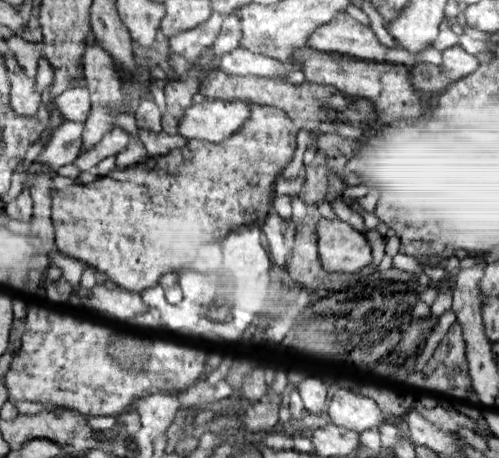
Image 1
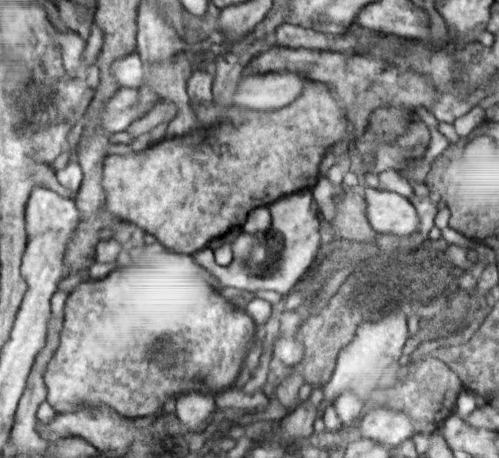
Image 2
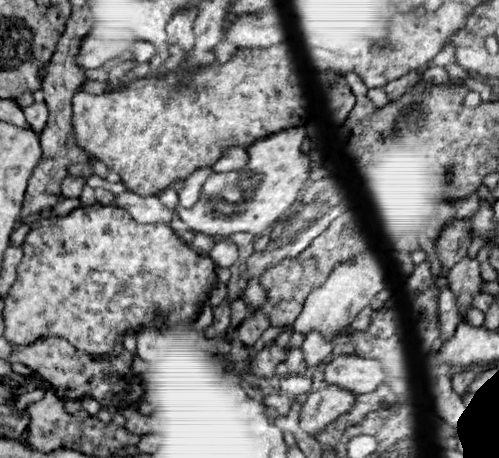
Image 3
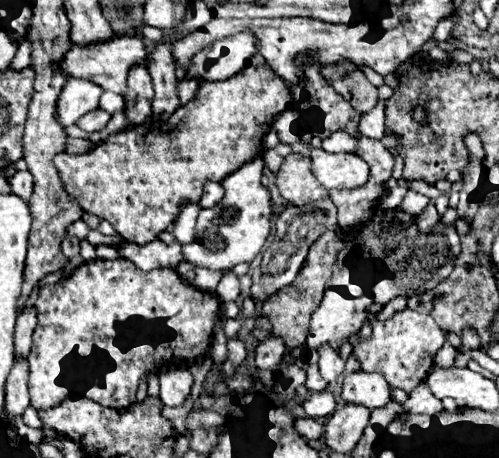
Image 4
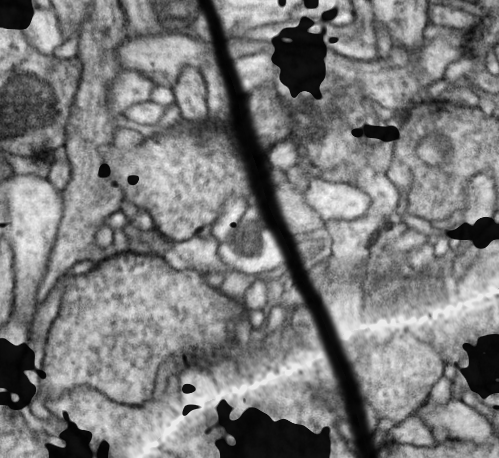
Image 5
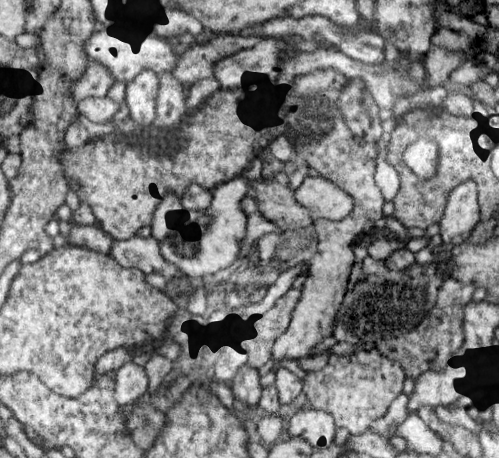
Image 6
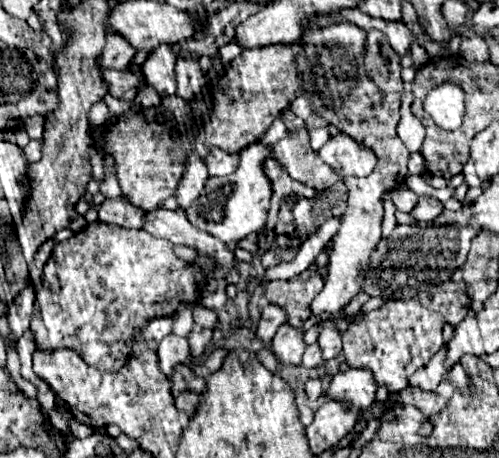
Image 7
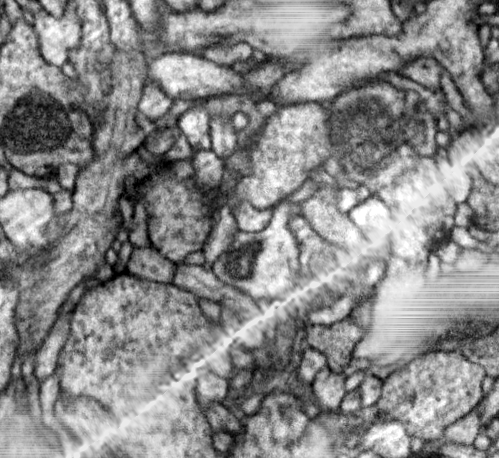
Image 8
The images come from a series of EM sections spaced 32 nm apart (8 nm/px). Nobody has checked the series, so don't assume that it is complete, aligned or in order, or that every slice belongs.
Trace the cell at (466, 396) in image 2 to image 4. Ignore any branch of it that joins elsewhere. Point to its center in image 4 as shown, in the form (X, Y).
(445, 358)

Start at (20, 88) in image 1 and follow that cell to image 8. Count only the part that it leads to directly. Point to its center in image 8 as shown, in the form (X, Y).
(58, 35)

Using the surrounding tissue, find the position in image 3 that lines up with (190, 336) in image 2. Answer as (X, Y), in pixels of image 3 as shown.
(150, 276)

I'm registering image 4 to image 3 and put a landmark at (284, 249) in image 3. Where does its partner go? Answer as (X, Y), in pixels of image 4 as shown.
(278, 275)

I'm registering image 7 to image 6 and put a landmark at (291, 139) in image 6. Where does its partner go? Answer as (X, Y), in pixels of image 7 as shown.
(312, 98)

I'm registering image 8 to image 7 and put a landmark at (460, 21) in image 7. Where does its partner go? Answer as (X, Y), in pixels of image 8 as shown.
(497, 88)

